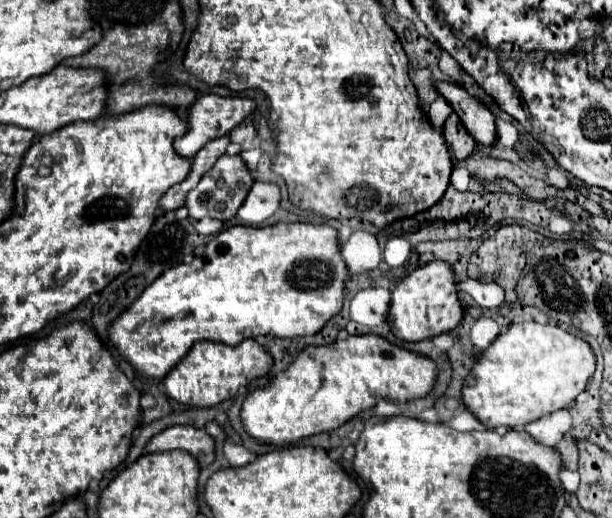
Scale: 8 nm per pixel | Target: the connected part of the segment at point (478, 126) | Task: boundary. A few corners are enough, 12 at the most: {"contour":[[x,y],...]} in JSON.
{"contour":[[450,81],[434,83],[476,143],[496,141],[494,115]]}

